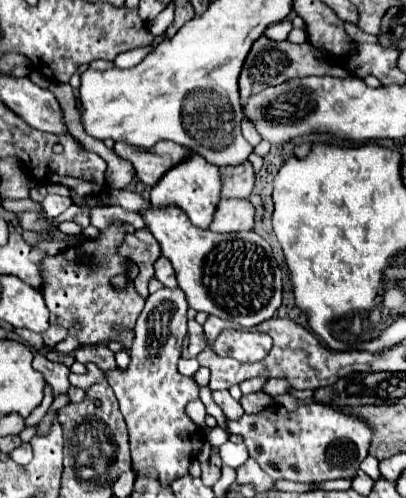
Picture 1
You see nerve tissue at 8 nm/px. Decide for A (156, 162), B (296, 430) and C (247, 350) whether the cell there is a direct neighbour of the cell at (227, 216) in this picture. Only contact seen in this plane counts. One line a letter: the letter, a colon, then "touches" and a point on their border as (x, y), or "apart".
A: apart
B: apart
C: apart

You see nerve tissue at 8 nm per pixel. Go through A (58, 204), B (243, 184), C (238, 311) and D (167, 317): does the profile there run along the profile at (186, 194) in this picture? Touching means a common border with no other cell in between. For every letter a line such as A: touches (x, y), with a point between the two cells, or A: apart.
A: apart
B: touches (220, 182)
C: touches (183, 211)
D: apart

